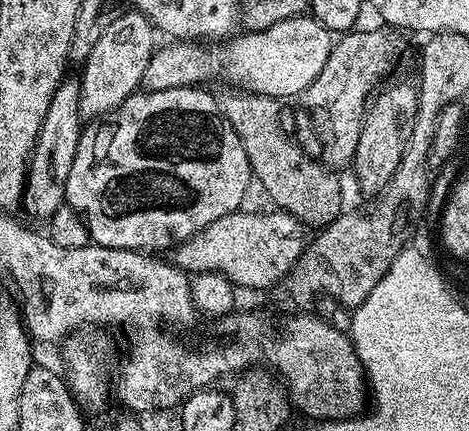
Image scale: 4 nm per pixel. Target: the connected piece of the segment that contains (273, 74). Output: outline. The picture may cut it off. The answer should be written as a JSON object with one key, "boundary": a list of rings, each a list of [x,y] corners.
{"boundary":[[[299,16],[280,20],[280,24],[272,24],[272,28],[267,30],[242,32],[229,40],[218,40],[213,44],[207,44],[202,40],[170,40],[167,43],[167,46],[159,45],[155,49],[154,55],[148,60],[148,68],[144,68],[142,86],[146,90],[198,86],[203,84],[202,82],[214,82],[217,78],[223,78],[226,82],[232,82],[233,87],[241,88],[243,91],[285,100],[284,98],[294,98],[297,94],[298,97],[305,95],[312,80],[320,76],[320,68],[328,64],[328,56],[332,52],[335,39],[331,31],[319,24],[313,16]]]}

